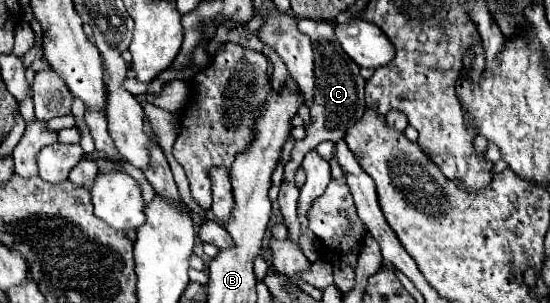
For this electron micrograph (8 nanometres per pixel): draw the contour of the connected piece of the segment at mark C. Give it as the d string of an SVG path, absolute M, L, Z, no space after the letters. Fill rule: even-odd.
M301 20L297 22L299 30L303 34L307 34L311 38L313 44L313 52L315 52L315 92L313 92L313 102L309 106L309 114L311 120L305 126L307 136L303 140L295 140L295 146L291 150L291 160L285 164L285 172L283 172L283 182L281 182L281 192L279 192L279 210L285 218L285 224L289 228L289 236L293 242L299 240L299 220L297 220L297 198L299 198L299 188L295 186L295 172L303 162L303 156L307 150L315 148L319 142L323 140L339 140L345 136L345 130L355 124L365 110L365 96L363 96L363 88L365 88L365 80L359 74L359 66L343 52L343 48L339 46L333 28L335 22L317 22L317 20Z

